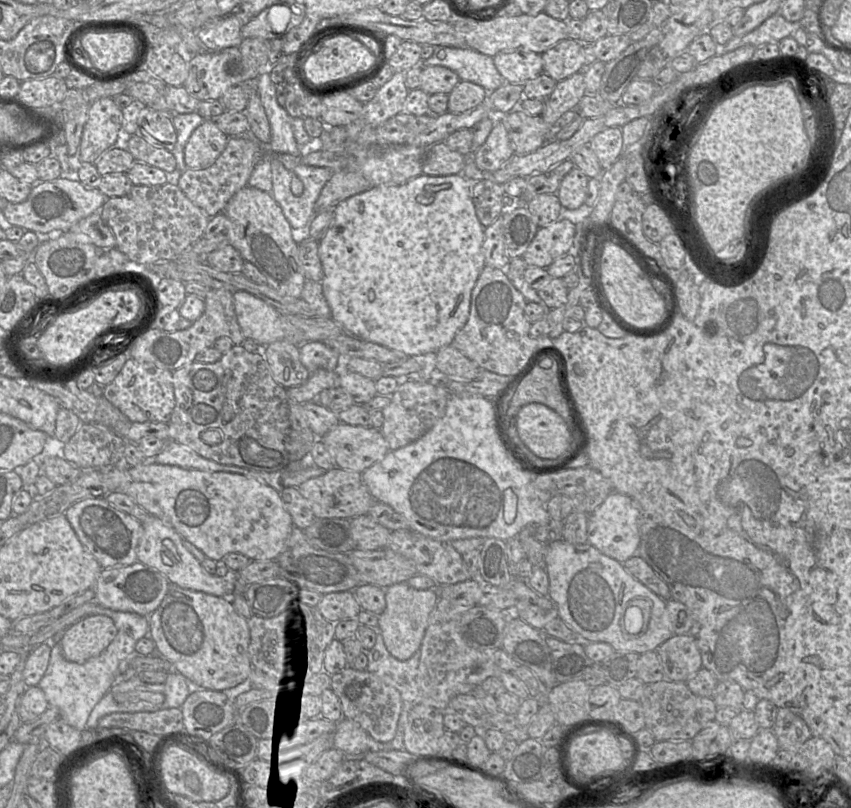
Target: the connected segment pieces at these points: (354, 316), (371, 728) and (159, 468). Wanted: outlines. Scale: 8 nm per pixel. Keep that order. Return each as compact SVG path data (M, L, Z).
M422 174L403 184L371 187L342 201L334 208L334 219L323 238L318 242L318 254L323 268L321 284L323 294L331 309L331 318L351 335L402 352L409 357L433 354L451 345L456 333L467 321L471 292L485 267L482 250L484 228L477 218L471 199L471 183L462 174L447 176Z
M348 666L331 676L331 689L339 698L343 717L357 722L374 740L389 743L395 736L402 711L400 693L377 675Z
M146 462L129 467L129 483L122 492L129 495L150 515L155 515L171 525L186 541L189 541L207 558L222 560L229 553L240 553L254 560L276 560L292 534L293 521L284 507L280 493L274 488L229 472L206 472L184 469L174 465Z

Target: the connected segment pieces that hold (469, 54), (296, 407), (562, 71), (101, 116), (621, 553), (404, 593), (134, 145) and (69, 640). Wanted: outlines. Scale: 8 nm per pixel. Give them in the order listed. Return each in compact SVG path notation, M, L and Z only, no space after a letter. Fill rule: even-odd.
M435 46L431 57L421 61L422 67L443 66L454 71L461 81L469 81L492 92L505 80L497 70L493 57L471 48Z
M234 345L214 363L193 361L175 371L130 358L116 378L103 387L103 396L131 422L166 422L169 441L191 448L214 462L234 465L258 472L276 472L307 456L319 440L304 416L303 404L293 401L286 388L272 377L262 351L249 352ZM206 430L221 431L223 440L209 445L202 439Z
M564 39L542 55L543 73L556 82L562 81L585 69L585 58L581 42L575 39Z
M101 98L90 105L88 120L85 124L79 147L79 157L82 163L95 163L107 150L114 148L122 131L122 109L113 101L113 98Z
M612 491L602 504L588 515L587 543L621 564L636 556L640 535L639 509L634 501L625 494Z
M398 583L385 589L385 598L386 608L379 615L378 633L388 652L397 660L406 661L419 651L439 596L436 589L417 590L407 583Z
M142 134L131 135L127 149L136 162L159 168L167 174L176 169L173 153L150 143Z
M101 614L90 615L66 628L57 639L65 658L72 662L84 662L99 655L117 634L114 621Z

